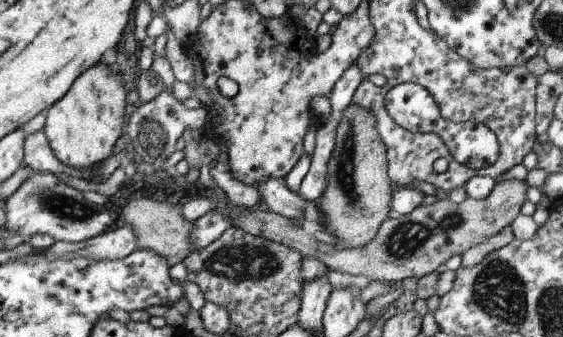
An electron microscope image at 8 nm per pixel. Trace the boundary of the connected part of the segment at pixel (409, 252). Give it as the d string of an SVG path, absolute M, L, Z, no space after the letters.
M525 180L497 182L493 190L481 200L467 197L457 204L445 198L430 205L419 205L408 215L385 219L373 240L363 246L348 249L336 249L333 245L318 241L315 234L307 233L290 218L269 210L253 208L239 211L234 214L232 226L258 237L283 243L298 250L305 259L320 260L329 270L351 276L365 275L369 280L379 280L396 286L403 279L419 279L435 272L439 265L447 262L451 256L462 255L475 244L485 242L487 238L495 236L505 226L510 225L526 201L528 188Z

